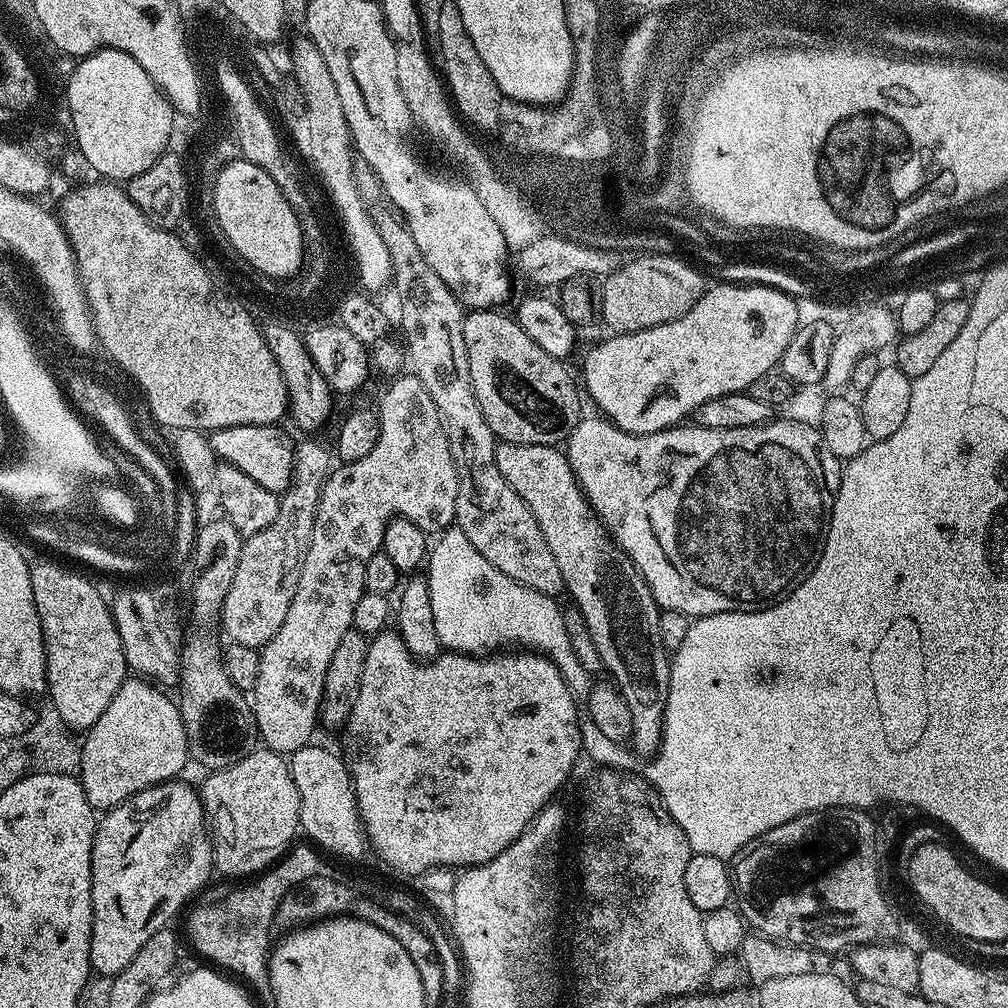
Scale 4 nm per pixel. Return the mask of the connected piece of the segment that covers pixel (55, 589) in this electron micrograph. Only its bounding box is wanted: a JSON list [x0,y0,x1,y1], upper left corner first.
[31,564,130,730]

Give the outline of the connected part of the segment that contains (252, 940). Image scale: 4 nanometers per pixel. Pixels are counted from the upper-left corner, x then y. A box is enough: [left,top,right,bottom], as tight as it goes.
[194,847,332,984]

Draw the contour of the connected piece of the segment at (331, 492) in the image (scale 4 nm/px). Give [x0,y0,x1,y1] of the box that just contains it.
[251,374,457,754]

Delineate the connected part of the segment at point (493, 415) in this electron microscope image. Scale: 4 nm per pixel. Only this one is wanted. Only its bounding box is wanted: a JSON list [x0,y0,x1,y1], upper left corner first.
[464,310,582,446]

